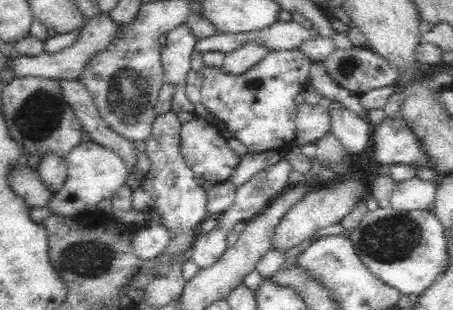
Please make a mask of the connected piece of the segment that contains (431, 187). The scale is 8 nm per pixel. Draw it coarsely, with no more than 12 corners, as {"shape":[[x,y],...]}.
{"shape":[[418,176],[395,185],[399,211],[431,208],[435,185]]}

